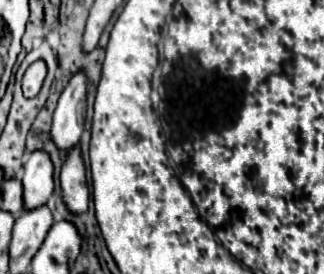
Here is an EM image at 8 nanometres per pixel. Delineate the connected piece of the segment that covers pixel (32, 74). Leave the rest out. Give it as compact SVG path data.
M36 60L24 74L22 78L22 90L24 90L24 96L32 98L36 96L36 92L40 92L42 88L42 82L46 78L46 64L42 60Z

